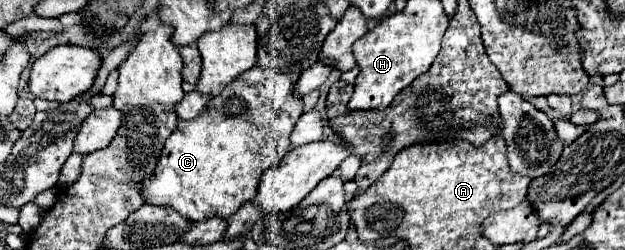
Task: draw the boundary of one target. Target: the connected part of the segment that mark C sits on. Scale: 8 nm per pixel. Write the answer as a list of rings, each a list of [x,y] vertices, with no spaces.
[[[251,68],[235,78],[225,90],[211,98],[205,112],[195,120],[179,120],[173,134],[167,138],[153,176],[141,180],[141,194],[147,204],[175,208],[187,220],[209,220],[233,216],[239,206],[249,202],[257,192],[257,182],[263,170],[279,164],[291,150],[289,134],[303,112],[303,100],[293,98],[295,74],[281,74],[271,68]]]

